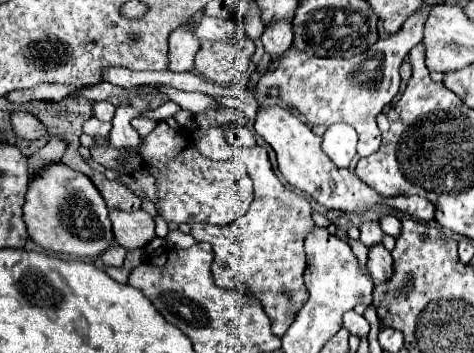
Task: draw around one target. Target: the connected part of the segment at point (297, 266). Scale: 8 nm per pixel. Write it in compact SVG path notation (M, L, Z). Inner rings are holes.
M261 145L253 148L235 147L235 155L231 159L245 163L255 185L255 197L249 213L229 225L195 223L191 227L191 235L197 241L211 243L215 251L215 261L211 265L215 285L223 289L232 289L240 282L248 285L253 297L263 305L267 317L271 319L271 331L275 335L283 335L307 299L303 285L303 239L313 227L311 203L303 195L295 195L293 189L287 189L277 179L267 151Z

